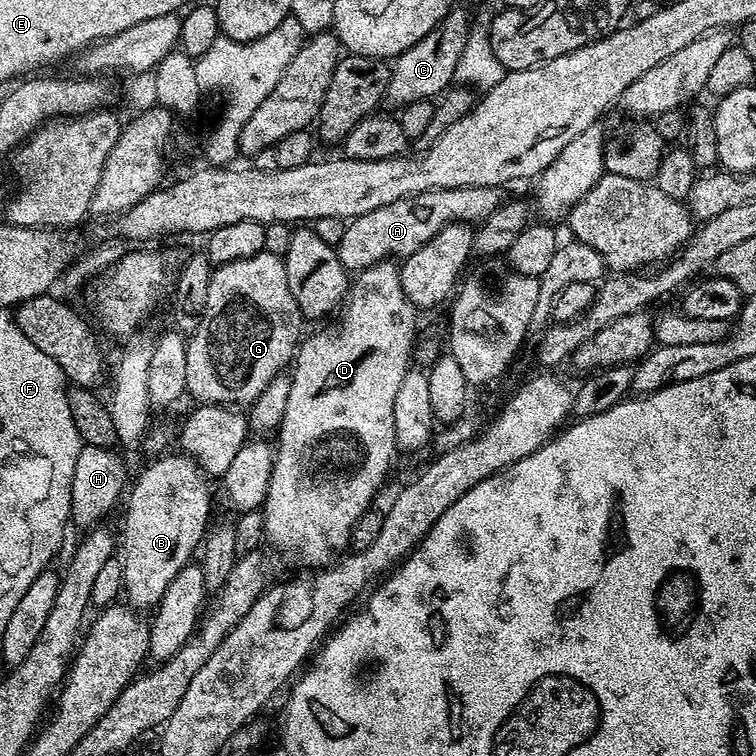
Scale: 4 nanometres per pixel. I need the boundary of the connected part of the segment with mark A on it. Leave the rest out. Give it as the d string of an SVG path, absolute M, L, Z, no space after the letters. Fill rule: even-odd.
M495 187L433 188L418 192L415 196L403 196L398 202L390 202L386 206L378 206L378 210L370 210L370 214L351 217L338 246L342 266L349 273L359 274L365 268L373 268L375 264L396 258L392 256L403 258L414 254L447 224L486 219L502 203L501 197L496 197L496 192Z

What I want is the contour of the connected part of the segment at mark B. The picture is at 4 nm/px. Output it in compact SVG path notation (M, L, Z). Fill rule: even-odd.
M168 455L153 459L156 461L137 480L135 477L123 505L123 595L126 600L128 596L127 603L137 610L155 609L170 582L174 582L178 570L193 559L192 551L201 547L210 524L208 515L212 512L212 496L208 493L209 477L191 456Z

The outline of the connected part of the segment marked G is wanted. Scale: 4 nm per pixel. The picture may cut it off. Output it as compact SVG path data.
M262 251L254 254L250 258L242 258L241 260L219 265L213 271L212 277L210 278L210 294L206 298L204 317L200 320L198 330L191 333L190 339L188 340L188 354L186 356L187 395L189 397L193 396L196 402L203 402L205 405L250 406L270 386L270 382L274 382L274 378L281 375L287 369L284 367L288 363L289 365L293 363L296 349L302 339L300 323L302 323L300 307L290 290L290 282L286 282L286 266L279 255Z

